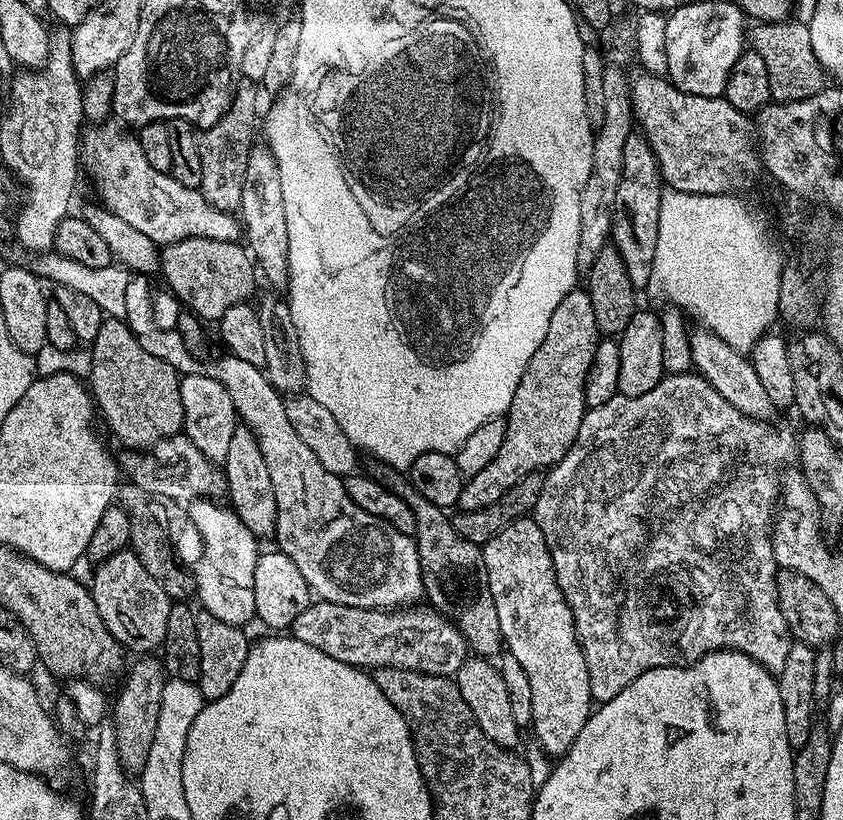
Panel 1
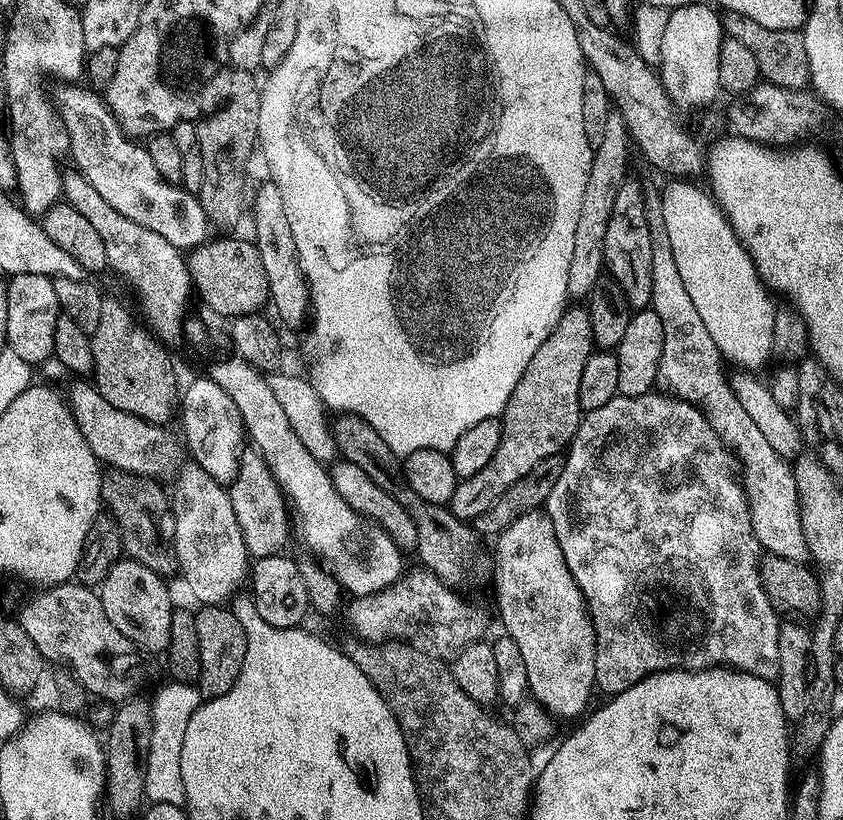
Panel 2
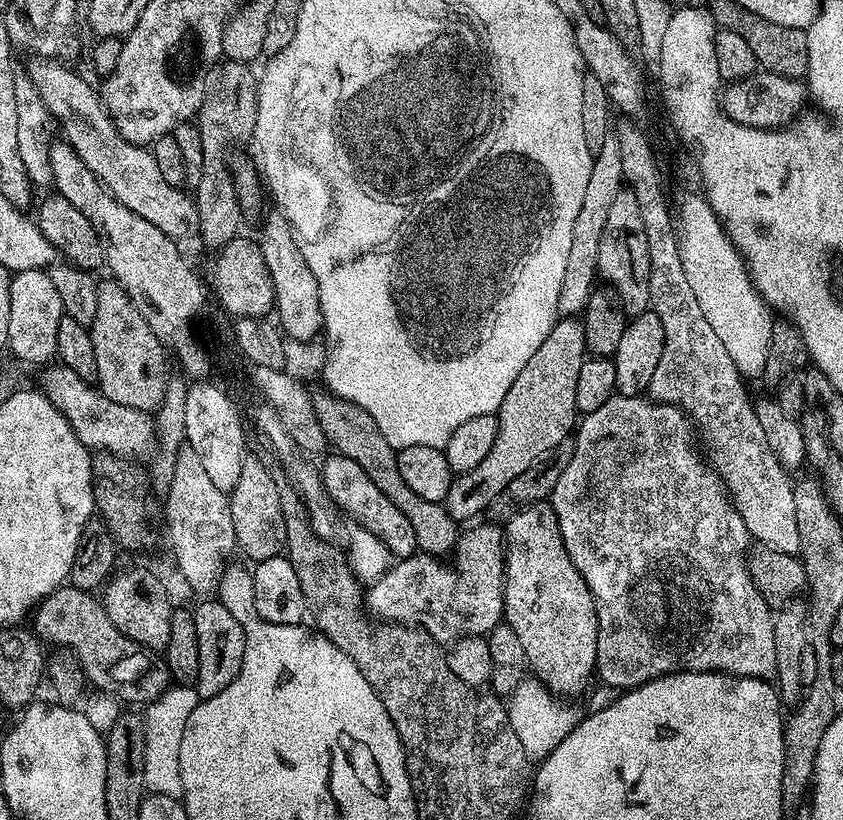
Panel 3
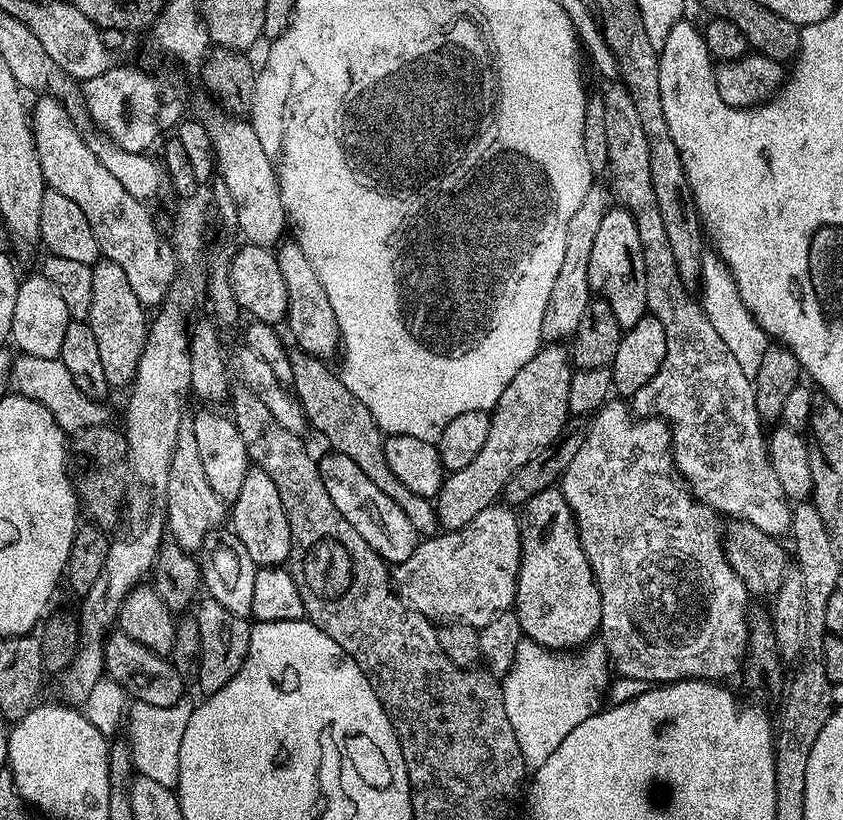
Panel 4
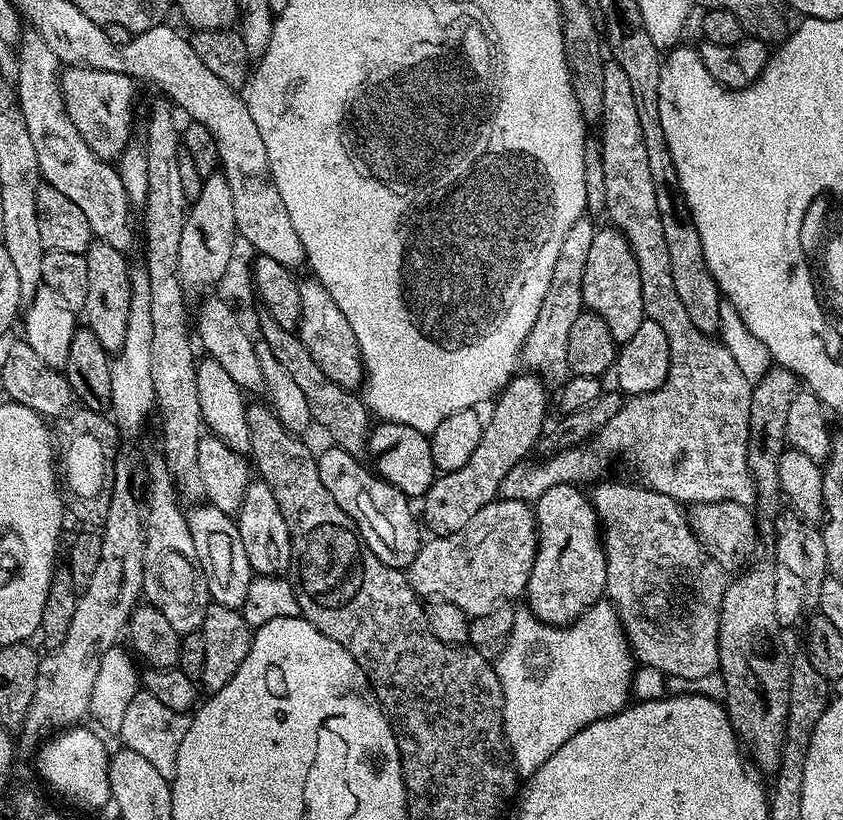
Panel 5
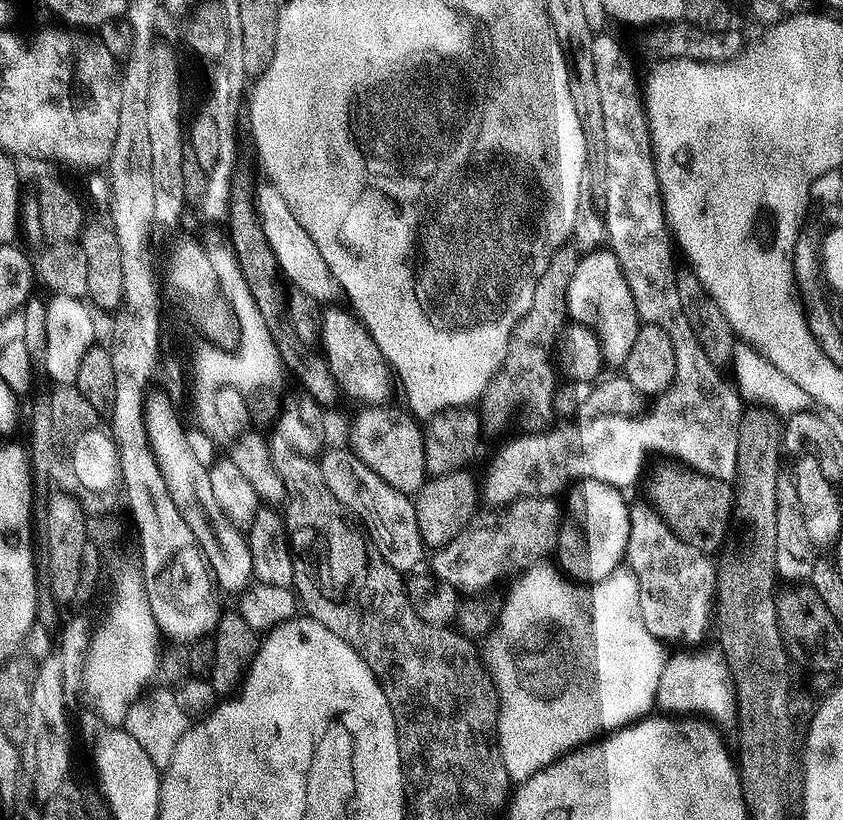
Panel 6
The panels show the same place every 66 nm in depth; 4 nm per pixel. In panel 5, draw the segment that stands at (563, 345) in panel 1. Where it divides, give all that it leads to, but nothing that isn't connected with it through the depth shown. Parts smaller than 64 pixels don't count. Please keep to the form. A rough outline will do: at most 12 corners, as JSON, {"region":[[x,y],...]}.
{"region":[[513,375],[470,462],[422,497],[433,537],[454,534],[497,499],[540,443],[549,389]]}

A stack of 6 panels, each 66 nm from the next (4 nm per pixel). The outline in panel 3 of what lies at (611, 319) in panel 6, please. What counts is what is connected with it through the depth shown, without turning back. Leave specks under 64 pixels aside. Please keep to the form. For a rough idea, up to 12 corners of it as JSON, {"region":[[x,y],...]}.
{"region":[[620,191],[598,276],[629,317],[649,311],[650,246],[638,198]]}

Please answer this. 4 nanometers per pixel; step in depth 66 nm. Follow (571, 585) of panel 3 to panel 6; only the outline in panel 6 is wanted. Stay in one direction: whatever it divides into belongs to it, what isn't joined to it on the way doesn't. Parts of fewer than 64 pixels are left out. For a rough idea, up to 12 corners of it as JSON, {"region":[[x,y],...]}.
{"region":[[567,489],[555,563],[584,586],[624,560],[621,489]]}

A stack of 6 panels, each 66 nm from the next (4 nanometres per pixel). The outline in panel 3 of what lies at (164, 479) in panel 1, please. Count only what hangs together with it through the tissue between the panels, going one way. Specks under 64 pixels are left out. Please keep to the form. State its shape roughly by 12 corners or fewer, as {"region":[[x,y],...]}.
{"region":[[59,362],[39,391],[88,449],[156,455],[149,413],[110,402]]}

